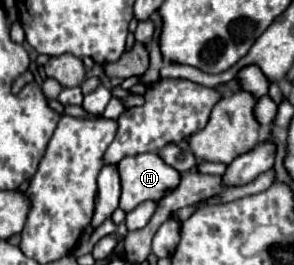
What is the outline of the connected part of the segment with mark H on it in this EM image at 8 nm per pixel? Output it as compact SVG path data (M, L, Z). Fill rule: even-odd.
M157 153L125 157L119 165L121 199L119 207L129 213L143 201L161 201L179 185L179 171L167 165Z

